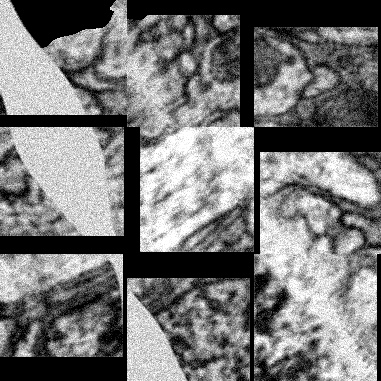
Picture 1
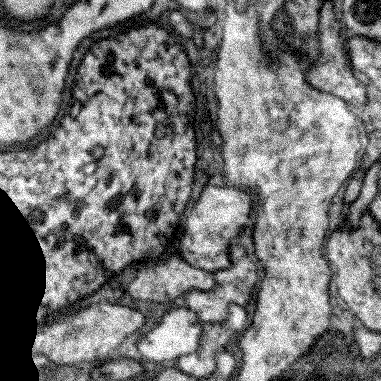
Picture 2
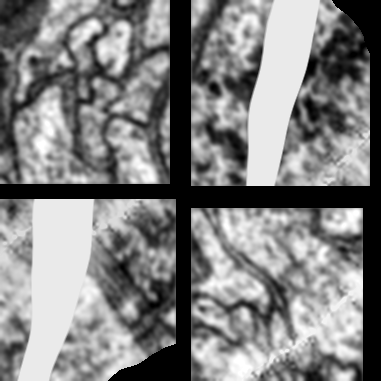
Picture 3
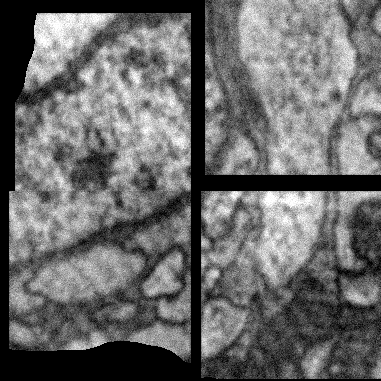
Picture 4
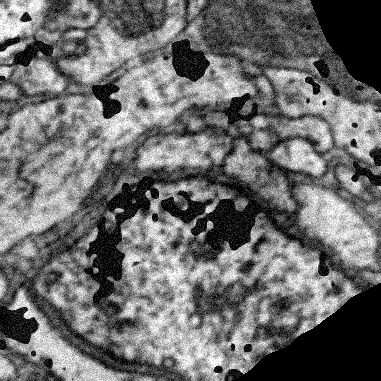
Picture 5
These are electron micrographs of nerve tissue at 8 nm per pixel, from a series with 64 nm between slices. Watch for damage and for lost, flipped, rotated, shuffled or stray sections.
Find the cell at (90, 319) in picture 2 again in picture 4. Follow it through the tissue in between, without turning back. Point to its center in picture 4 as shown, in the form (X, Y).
(105, 270)

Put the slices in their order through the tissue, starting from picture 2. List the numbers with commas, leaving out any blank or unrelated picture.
2, 1, 3, 5, 4

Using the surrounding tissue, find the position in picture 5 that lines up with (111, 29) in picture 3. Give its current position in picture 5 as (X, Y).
(317, 160)

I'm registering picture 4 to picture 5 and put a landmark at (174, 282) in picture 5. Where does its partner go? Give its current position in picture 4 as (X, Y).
(133, 131)

